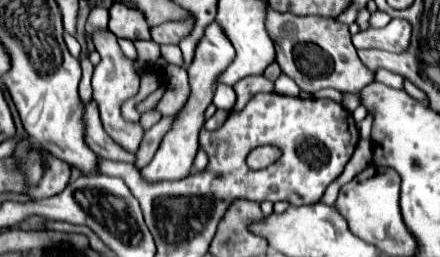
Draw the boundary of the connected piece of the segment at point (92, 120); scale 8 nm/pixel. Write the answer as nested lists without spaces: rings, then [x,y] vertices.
[[[94,100],[84,102],[84,142],[88,144],[88,148],[92,152],[96,152],[100,158],[108,158],[108,160],[122,160],[122,162],[134,162],[134,154],[122,150],[102,128],[100,116],[98,116],[98,106]]]

